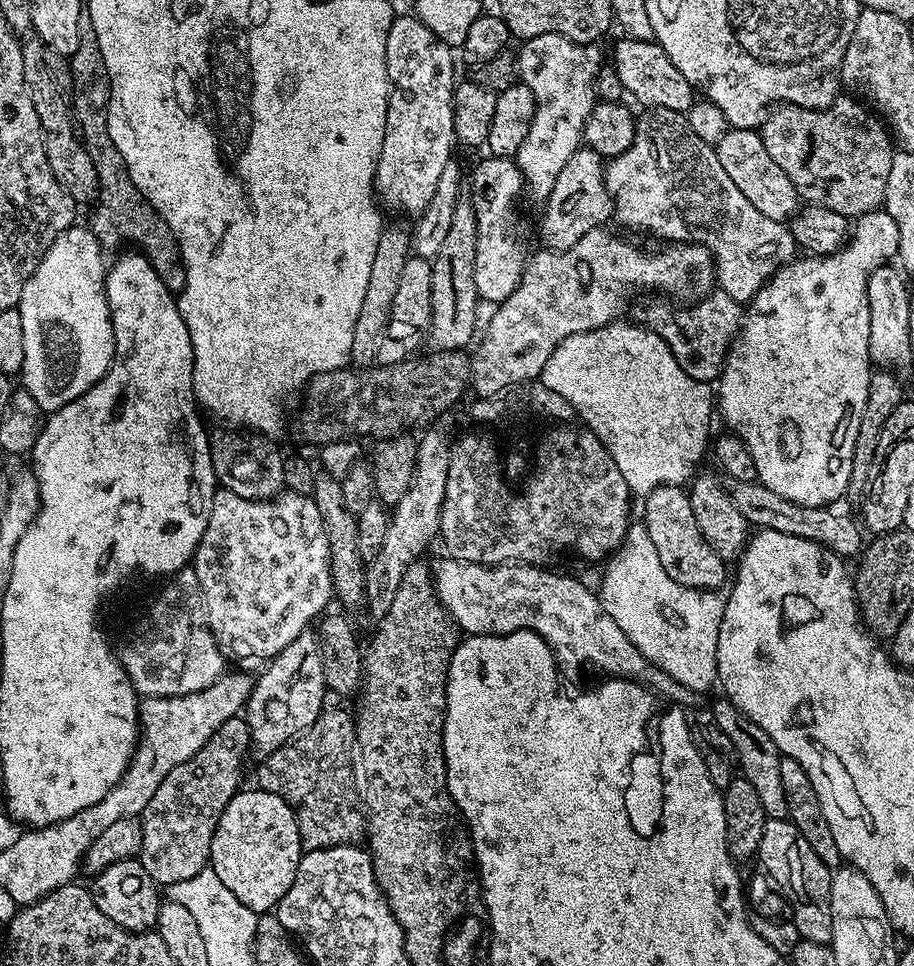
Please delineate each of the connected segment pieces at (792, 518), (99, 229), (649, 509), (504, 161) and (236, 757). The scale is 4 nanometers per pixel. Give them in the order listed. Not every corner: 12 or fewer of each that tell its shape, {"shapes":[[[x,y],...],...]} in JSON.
{"shapes":[[[756,480],[723,486],[749,525],[806,538],[841,558],[862,551],[855,519],[790,502]],[[92,148],[103,244],[137,244],[174,294],[186,270],[170,226],[126,162]],[[679,484],[643,497],[662,570],[723,589],[726,562],[702,538]],[[485,155],[470,172],[480,239],[500,247],[500,284],[513,292],[524,244],[512,207],[525,191],[515,159]],[[231,716],[139,817],[158,886],[209,867],[252,735]]]}

